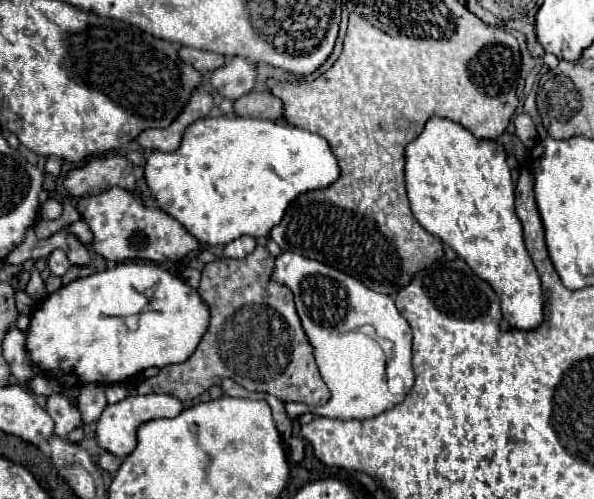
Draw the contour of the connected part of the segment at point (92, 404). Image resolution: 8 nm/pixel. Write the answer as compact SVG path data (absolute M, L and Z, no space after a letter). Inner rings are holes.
M99 383L83 385L83 387L81 387L81 391L79 391L77 407L79 407L79 411L81 411L81 415L83 415L83 421L85 421L85 423L97 421L97 419L99 419L99 415L101 415L101 411L107 407L103 385L99 385Z

